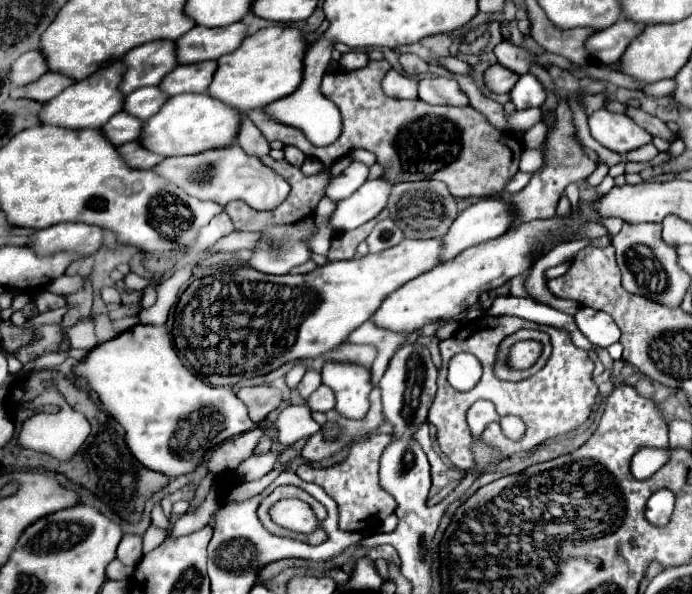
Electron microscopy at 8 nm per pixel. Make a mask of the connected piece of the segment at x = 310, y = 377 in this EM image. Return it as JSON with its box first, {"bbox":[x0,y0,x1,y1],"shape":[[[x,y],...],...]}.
{"bbox":[298,372,320,400],"shape":[[[306,372],[304,374],[304,378],[302,378],[302,382],[298,384],[298,390],[300,390],[300,396],[306,400],[316,388],[320,386],[320,374],[318,372]]]}

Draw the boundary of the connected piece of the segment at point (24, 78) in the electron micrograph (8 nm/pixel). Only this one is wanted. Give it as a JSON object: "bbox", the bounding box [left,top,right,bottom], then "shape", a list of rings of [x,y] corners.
{"bbox":[12,50,50,86],"shape":[[[30,50],[30,52],[24,52],[16,60],[16,64],[12,64],[12,82],[16,86],[24,86],[24,84],[30,84],[30,82],[38,80],[48,70],[50,68],[48,68],[48,62],[44,58],[44,52]]]}

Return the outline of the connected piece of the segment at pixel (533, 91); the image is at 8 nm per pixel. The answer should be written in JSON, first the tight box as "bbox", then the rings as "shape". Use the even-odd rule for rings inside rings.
{"bbox":[510,74,546,110],"shape":[[[524,74],[518,80],[516,88],[512,88],[510,96],[512,96],[512,102],[516,104],[518,110],[542,106],[546,100],[546,88],[540,84],[540,80],[534,74]]]}

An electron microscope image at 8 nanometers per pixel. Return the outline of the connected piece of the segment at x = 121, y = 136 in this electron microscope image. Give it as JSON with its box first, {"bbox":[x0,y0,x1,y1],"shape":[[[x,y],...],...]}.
{"bbox":[102,112,144,144],"shape":[[[118,112],[116,116],[112,116],[112,120],[108,120],[108,124],[102,128],[102,132],[106,132],[106,136],[116,144],[126,144],[132,142],[140,136],[144,122],[128,112]]]}

